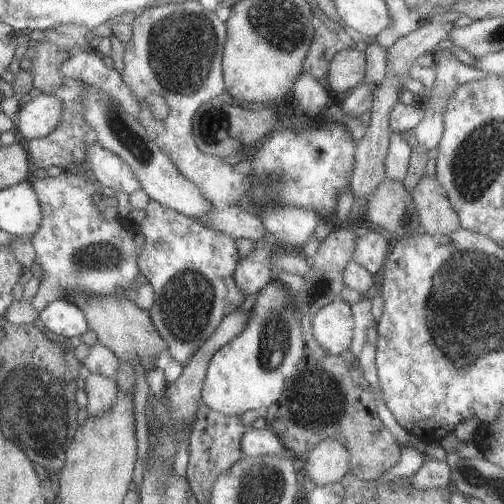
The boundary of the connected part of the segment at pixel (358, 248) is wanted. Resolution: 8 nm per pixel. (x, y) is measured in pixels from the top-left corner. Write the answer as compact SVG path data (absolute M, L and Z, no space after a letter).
M368 232L366 236L358 239L354 246L354 261L375 275L384 267L388 257L388 240L382 236L382 232Z

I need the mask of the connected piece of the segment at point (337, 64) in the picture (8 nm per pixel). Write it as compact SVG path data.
M353 46L334 56L323 83L328 84L329 91L338 93L354 89L363 82L366 68L365 52Z

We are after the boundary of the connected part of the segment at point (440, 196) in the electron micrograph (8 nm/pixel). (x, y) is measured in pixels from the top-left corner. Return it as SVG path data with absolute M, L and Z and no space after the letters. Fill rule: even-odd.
M425 175L416 184L411 196L420 220L420 232L432 236L446 236L460 228L458 216L436 177Z

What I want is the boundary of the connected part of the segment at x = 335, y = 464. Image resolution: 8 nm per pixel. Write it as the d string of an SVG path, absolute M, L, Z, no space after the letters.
M326 438L298 464L316 486L326 486L340 481L348 470L348 450L332 438Z

